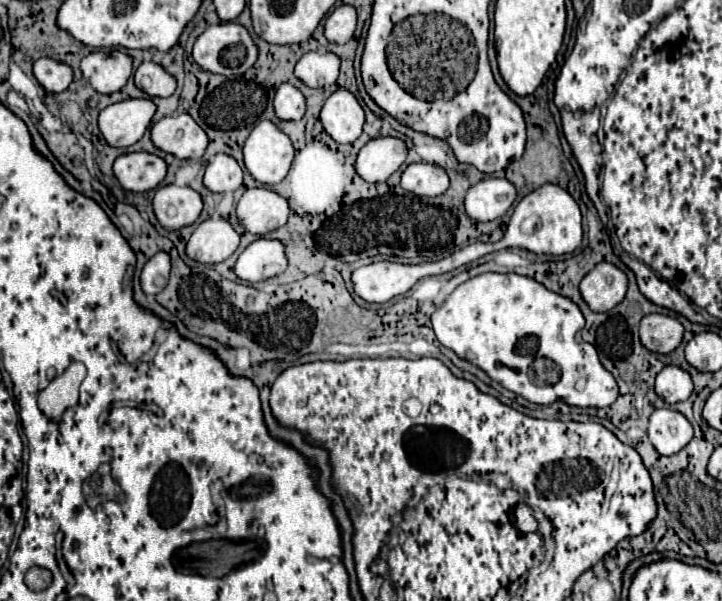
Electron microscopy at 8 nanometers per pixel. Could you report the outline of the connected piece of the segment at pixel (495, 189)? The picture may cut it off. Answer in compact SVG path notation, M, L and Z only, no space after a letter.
M487 177L473 185L465 197L467 215L475 221L493 221L503 217L515 201L515 187L507 179Z

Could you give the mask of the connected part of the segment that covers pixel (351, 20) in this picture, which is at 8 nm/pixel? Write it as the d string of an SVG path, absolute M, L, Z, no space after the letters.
M341 5L341 7L335 7L333 13L327 17L323 35L327 37L329 43L333 41L337 45L343 45L353 37L355 25L357 25L355 9L351 5Z

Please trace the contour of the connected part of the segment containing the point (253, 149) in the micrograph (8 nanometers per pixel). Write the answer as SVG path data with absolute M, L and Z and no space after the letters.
M261 121L243 143L243 163L249 175L271 187L285 179L293 161L293 145L271 121Z

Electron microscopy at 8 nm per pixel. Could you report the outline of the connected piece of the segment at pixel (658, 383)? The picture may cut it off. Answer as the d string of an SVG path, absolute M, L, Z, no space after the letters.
M667 365L659 371L659 375L655 379L655 393L665 403L687 401L689 395L693 393L693 381L687 371Z

